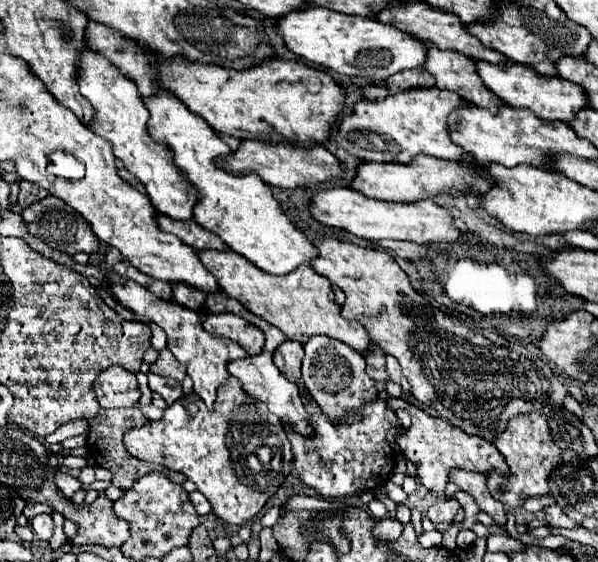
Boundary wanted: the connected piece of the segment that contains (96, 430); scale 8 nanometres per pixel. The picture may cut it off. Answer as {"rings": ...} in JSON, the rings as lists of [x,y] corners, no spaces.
{"rings":[[[101,408],[101,410],[97,412],[97,416],[89,422],[89,434],[87,434],[87,444],[89,444],[89,446],[87,446],[87,452],[95,458],[97,466],[103,466],[103,468],[107,468],[107,470],[113,474],[113,480],[111,480],[111,482],[113,482],[115,486],[123,488],[123,490],[131,488],[141,476],[145,476],[145,474],[149,474],[149,472],[155,472],[155,470],[166,474],[172,482],[183,484],[187,478],[184,474],[181,474],[181,472],[175,472],[164,466],[158,466],[157,464],[141,462],[141,460],[133,458],[133,456],[125,450],[125,446],[123,446],[123,434],[125,434],[125,430],[131,430],[131,428],[137,428],[137,426],[145,426],[145,422],[147,422],[147,418],[141,414],[139,408],[113,408],[113,410]]]}

